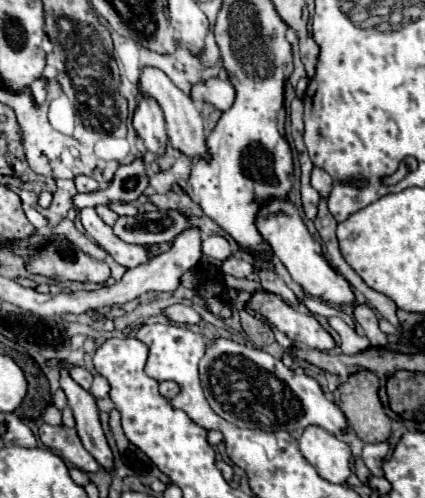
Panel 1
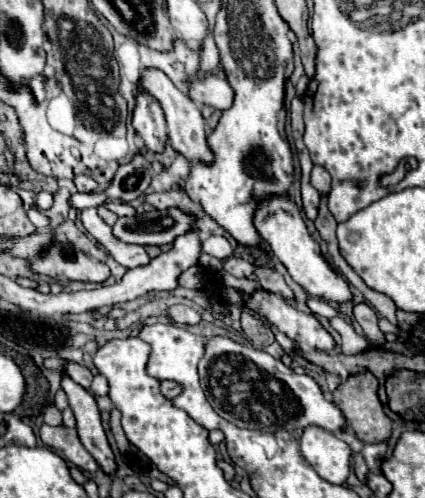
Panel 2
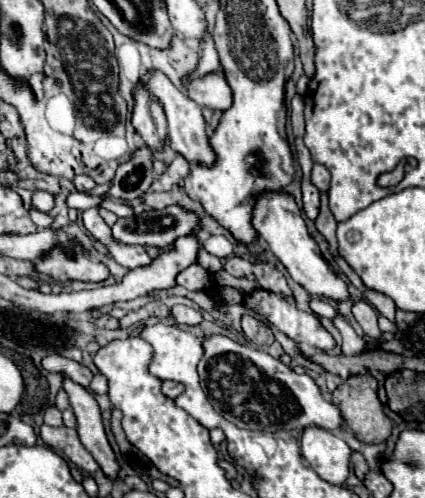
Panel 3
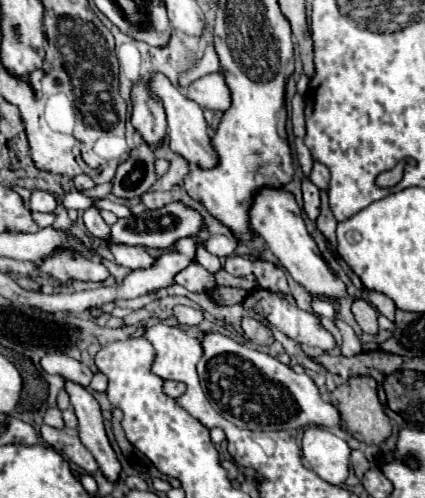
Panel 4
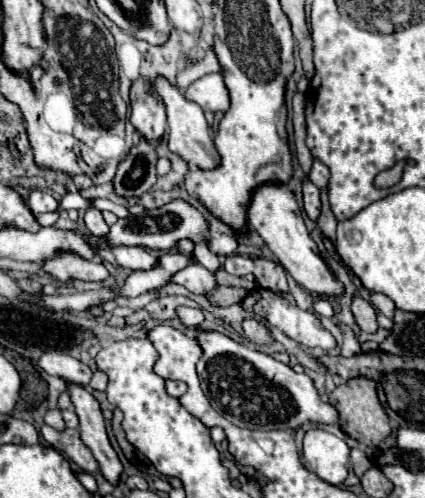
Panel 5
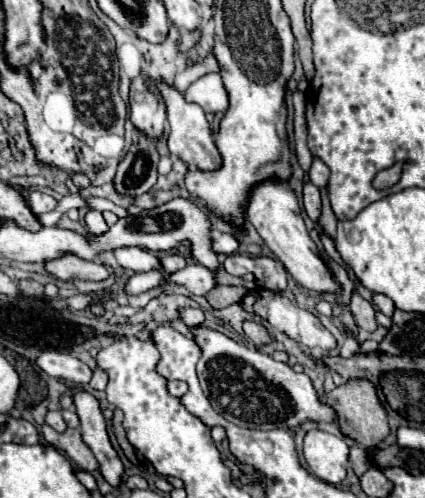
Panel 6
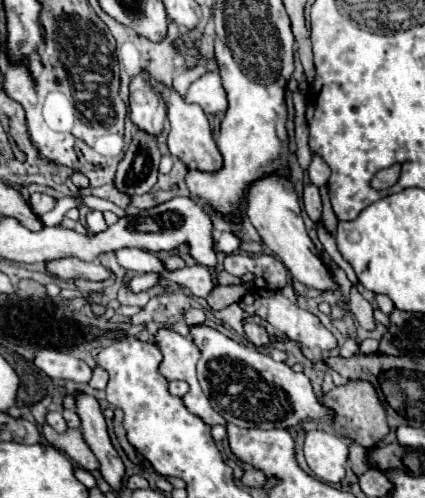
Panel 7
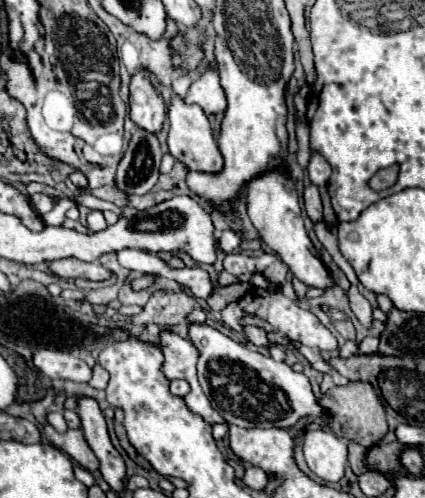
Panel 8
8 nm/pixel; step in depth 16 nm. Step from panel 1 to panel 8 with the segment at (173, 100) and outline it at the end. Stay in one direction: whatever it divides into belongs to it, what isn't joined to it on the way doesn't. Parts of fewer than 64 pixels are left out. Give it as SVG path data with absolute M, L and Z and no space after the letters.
M170 96L170 112L168 112L168 120L170 120L170 132L168 132L168 148L170 154L186 164L188 170L196 170L196 172L206 172L206 174L218 174L224 168L224 158L220 154L220 148L212 136L212 128L210 122L206 118L206 114L202 112L200 106L196 104L186 104L182 98L178 96Z

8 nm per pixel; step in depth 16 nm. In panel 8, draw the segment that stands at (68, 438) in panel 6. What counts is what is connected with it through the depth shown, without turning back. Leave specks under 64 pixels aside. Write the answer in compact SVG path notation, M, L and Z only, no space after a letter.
M46 424L46 426L44 426L44 434L46 434L46 438L48 438L56 448L64 450L64 452L66 452L72 460L76 460L82 468L86 468L86 470L90 470L90 472L98 470L100 462L98 462L98 458L94 456L92 448L88 446L82 430L68 430L68 432L60 434L60 432L56 432L50 424Z

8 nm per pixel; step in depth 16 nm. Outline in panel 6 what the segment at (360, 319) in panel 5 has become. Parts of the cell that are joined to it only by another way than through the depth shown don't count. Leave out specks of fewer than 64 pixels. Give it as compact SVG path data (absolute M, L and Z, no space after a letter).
M358 290L352 292L352 298L350 298L350 312L354 314L354 318L356 318L356 322L358 322L360 328L364 328L364 330L368 330L368 332L376 330L374 308L372 308L372 304L370 304L368 300L364 300L364 298L358 294Z

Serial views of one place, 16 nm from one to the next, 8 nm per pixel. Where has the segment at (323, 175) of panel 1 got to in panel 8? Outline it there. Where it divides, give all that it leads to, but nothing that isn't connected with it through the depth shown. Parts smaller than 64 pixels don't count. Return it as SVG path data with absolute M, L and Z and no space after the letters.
M310 150L310 164L308 164L308 176L310 176L310 182L316 184L316 186L324 186L330 178L330 164L326 162L326 158L316 152L316 150Z

